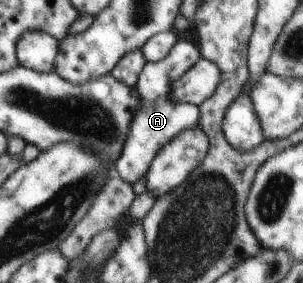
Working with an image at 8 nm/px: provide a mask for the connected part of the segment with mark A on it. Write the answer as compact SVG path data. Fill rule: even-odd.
M179 40L165 58L158 62L146 62L146 66L141 70L138 82L133 86L138 95L138 108L132 115L121 155L113 164L114 174L129 185L146 176L155 156L167 142L176 138L183 130L198 126L199 108L196 105L173 101L170 95L173 84L179 81L185 72L194 68L201 58L198 47L191 41Z

